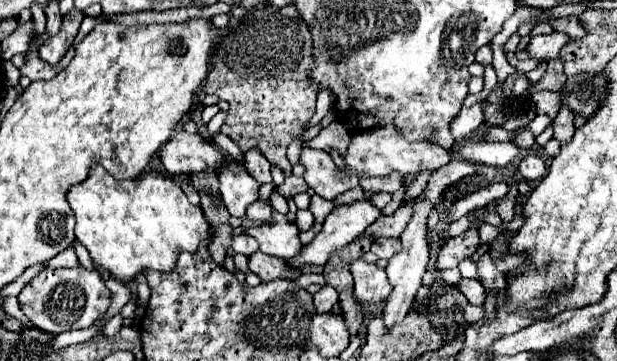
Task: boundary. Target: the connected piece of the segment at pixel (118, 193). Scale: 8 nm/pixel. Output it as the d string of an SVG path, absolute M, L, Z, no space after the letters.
M94 166L90 176L72 186L66 198L76 216L76 238L88 248L96 266L104 268L110 276L124 284L134 282L136 274L142 274L144 270L170 272L174 270L180 252L186 250L194 254L202 244L210 242L210 224L206 222L202 208L190 204L172 178L156 172L144 172L138 180L116 180L102 166Z

